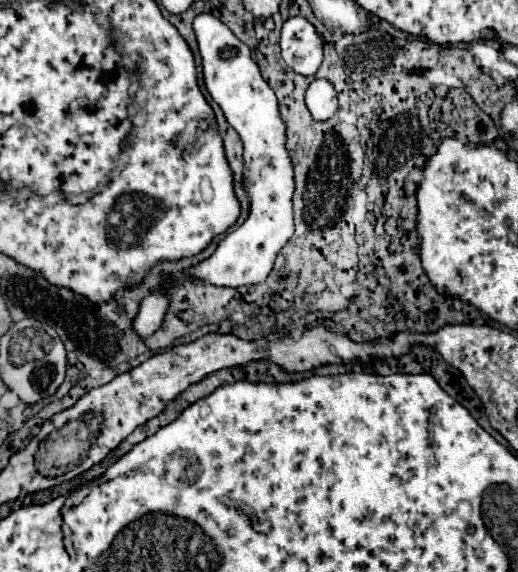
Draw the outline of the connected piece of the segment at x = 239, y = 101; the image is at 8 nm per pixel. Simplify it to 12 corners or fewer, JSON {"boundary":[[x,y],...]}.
{"boundary":[[217,18],[193,20],[205,86],[243,142],[247,220],[187,268],[263,282],[293,236],[277,96]]}

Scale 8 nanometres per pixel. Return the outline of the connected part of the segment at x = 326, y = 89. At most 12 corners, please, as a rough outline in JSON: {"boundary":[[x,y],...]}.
{"boundary":[[313,80],[305,104],[317,122],[337,110],[331,82]]}

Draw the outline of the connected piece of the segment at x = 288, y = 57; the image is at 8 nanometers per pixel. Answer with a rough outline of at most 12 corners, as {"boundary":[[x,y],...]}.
{"boundary":[[305,18],[281,30],[281,56],[293,72],[315,76],[323,38]]}

